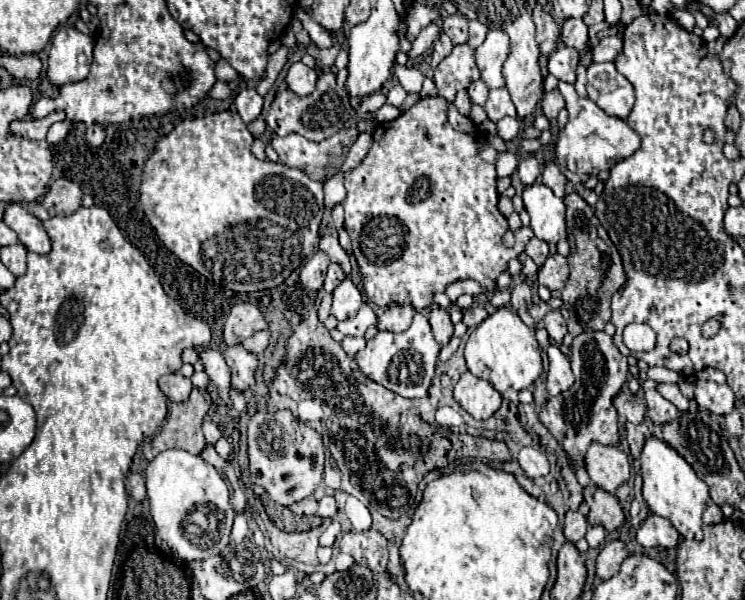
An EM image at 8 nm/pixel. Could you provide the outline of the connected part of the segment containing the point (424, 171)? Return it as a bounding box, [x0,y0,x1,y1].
[343,96,533,310]

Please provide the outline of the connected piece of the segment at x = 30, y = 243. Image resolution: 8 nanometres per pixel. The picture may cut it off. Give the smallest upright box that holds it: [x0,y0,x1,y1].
[3,204,51,254]

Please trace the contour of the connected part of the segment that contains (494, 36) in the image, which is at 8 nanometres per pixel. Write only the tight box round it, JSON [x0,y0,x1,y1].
[475,28,509,88]

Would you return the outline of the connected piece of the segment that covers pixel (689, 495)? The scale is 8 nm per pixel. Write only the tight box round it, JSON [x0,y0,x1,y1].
[641,436,709,540]

